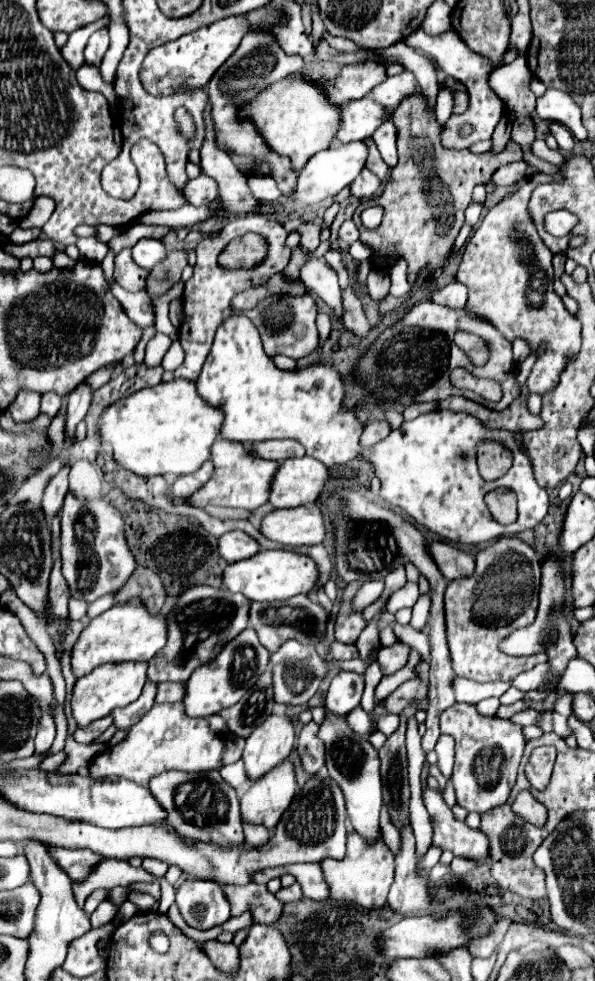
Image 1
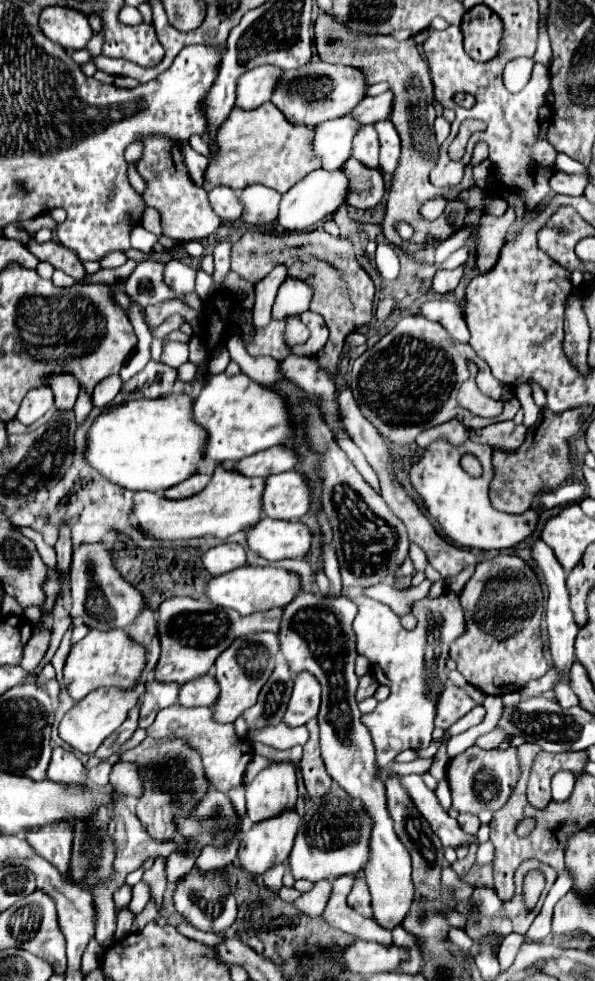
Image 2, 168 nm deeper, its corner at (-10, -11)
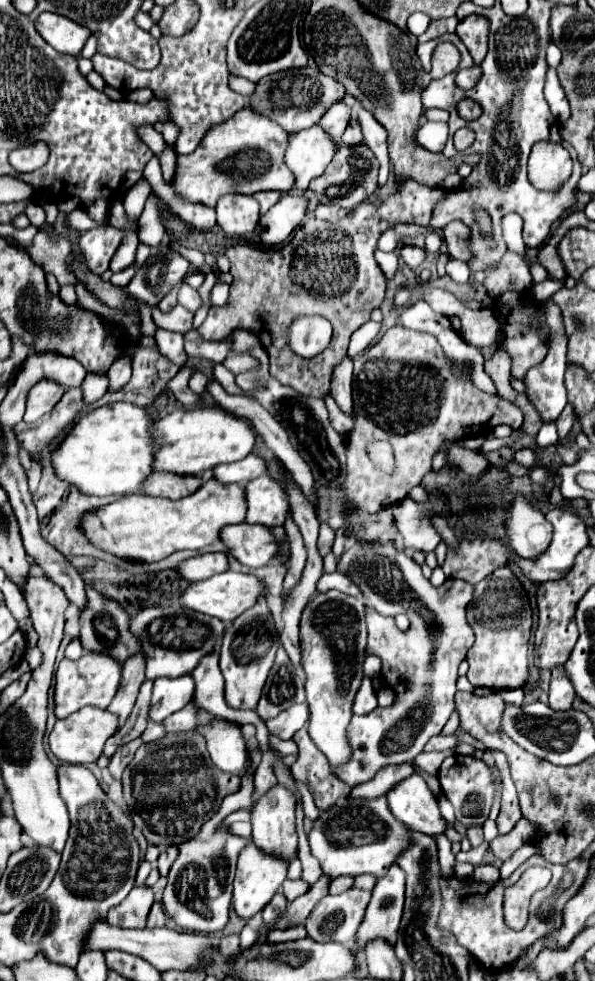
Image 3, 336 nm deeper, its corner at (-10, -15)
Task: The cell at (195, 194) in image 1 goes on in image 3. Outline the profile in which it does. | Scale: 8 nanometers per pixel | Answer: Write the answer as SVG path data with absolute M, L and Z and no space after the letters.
M224 195L216 203L218 225L226 235L246 235L258 225L258 201L250 195Z

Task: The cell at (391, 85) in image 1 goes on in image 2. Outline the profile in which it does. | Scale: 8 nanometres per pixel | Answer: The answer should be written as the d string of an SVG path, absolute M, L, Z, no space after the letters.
M386 91L376 97L362 99L362 103L354 107L354 113L350 113L350 117L358 119L360 125L370 125L370 123L376 123L378 119L388 119L390 109L392 109L392 93Z

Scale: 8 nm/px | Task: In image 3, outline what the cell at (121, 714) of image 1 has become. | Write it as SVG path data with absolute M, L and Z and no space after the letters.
M184 675L182 679L156 679L150 703L150 721L160 723L192 701L194 681Z

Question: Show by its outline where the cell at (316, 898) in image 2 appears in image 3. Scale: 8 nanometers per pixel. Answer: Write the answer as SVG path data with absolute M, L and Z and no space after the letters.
M338 877L338 879L332 879L330 885L328 885L328 893L330 895L338 895L338 893L344 893L352 887L352 877Z

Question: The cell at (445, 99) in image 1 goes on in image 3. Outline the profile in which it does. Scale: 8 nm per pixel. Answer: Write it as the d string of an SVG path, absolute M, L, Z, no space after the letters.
M422 123L418 131L418 143L432 153L440 153L448 139L448 125L446 123Z

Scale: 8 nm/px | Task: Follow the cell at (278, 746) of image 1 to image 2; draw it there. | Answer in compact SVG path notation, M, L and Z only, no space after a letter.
M290 763L272 765L272 767L260 771L258 777L250 785L246 785L248 819L252 823L260 823L260 821L278 817L286 809L294 809L296 807L296 799L298 799L298 793L296 793L296 771L294 771L294 765L290 765Z

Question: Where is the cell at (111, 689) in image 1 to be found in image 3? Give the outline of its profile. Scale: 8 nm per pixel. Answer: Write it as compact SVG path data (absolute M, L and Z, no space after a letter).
M82 707L70 717L58 719L48 741L52 753L62 763L92 763L102 755L104 741L108 741L108 737L112 737L116 731L118 731L118 717L114 713L100 707Z

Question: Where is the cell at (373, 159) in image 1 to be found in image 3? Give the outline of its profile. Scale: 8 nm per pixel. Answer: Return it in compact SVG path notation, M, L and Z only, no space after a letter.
M352 119L350 121L350 127L344 131L342 135L342 143L348 145L348 147L356 147L356 145L364 145L364 137L362 137L362 131L360 131L360 123L358 119Z

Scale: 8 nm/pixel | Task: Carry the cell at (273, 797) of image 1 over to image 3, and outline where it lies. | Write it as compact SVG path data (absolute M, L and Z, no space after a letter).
M250 841L238 857L236 879L234 879L234 897L232 897L234 911L240 917L252 917L254 913L258 913L274 897L274 893L280 889L282 881L286 879L286 871L288 871L286 859L282 859L278 855L264 853L262 849L258 849L254 845L254 841Z

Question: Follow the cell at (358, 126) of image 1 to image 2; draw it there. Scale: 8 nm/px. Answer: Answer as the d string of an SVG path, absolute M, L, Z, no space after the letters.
M346 117L330 119L314 127L314 155L318 155L320 169L336 171L352 155L352 137L360 129L358 121Z

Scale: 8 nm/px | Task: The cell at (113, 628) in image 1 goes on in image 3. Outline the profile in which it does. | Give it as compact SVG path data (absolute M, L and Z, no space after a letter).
M84 653L76 661L62 659L56 671L56 691L54 691L56 717L62 719L84 705L96 705L106 709L120 687L120 679L122 679L122 663L106 653Z

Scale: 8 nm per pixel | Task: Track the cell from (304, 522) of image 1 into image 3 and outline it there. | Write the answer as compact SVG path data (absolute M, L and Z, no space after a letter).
M250 523L224 527L222 543L242 565L248 565L250 569L268 565L278 555L280 549L280 543L270 527Z

